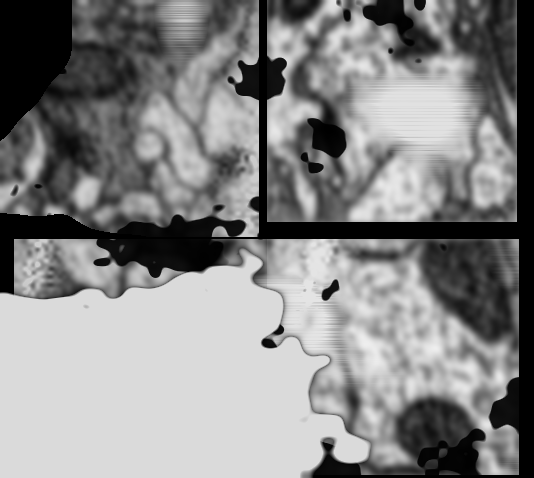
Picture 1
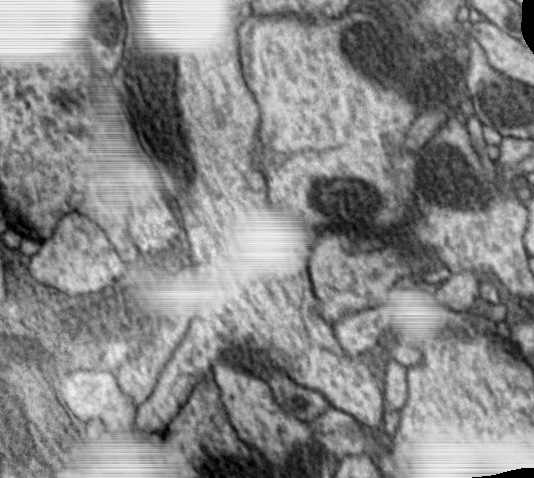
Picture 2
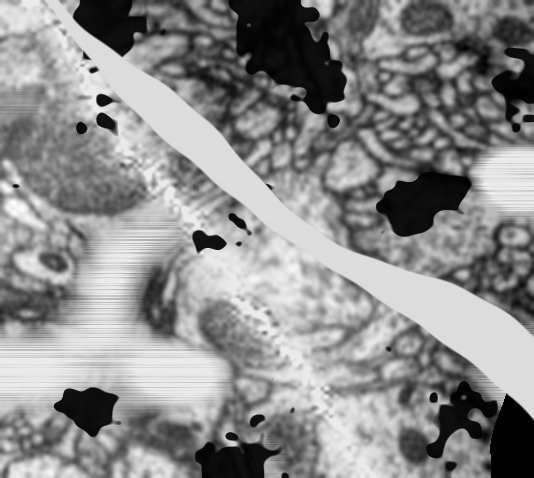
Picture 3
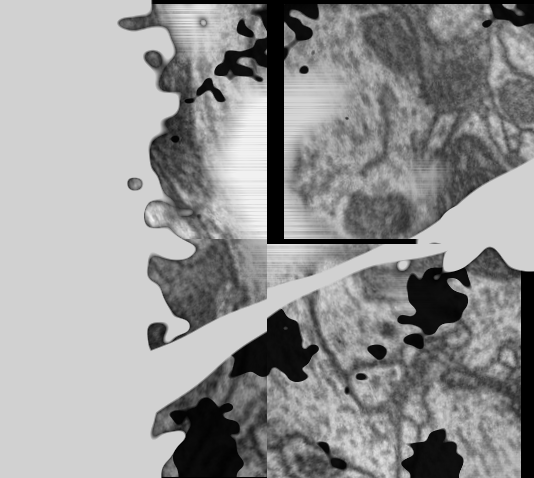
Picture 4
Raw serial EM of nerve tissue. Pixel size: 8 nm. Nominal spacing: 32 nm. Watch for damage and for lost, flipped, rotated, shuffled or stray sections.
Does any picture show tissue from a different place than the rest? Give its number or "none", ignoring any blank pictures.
3

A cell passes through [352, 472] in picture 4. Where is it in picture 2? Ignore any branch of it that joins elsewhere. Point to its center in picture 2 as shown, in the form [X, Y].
[337, 433]

